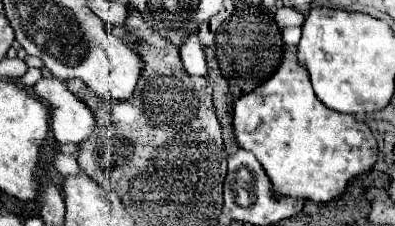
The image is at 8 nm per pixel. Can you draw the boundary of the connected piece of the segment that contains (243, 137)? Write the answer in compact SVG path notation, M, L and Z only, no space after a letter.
M285 45L285 57L281 59L281 69L277 69L277 73L273 73L273 77L269 77L269 81L265 81L265 85L259 85L257 89L245 93L243 97L239 97L233 103L233 129L235 129L235 137L237 137L239 147L245 149L245 151L251 151L257 157L257 161L263 165L265 173L267 173L267 177L273 185L275 197L279 197L279 199L281 197L293 197L293 199L309 199L309 201L315 201L315 203L329 203L333 199L339 199L345 193L345 189L347 189L347 185L353 177L361 175L361 173L367 173L377 161L377 141L375 141L371 129L363 121L359 121L355 115L345 115L345 113L331 111L317 99L317 95L313 93L307 69L297 61L297 47L291 47L291 45Z

